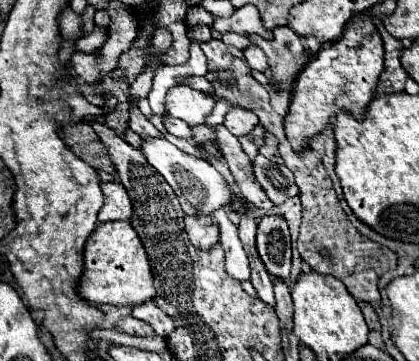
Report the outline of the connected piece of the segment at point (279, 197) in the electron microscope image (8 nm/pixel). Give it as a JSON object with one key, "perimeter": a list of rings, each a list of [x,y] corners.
{"perimeter":[[[257,154],[255,158],[255,178],[275,204],[283,204],[287,198],[297,196],[295,176],[285,164],[275,164],[267,160],[263,154]]]}

